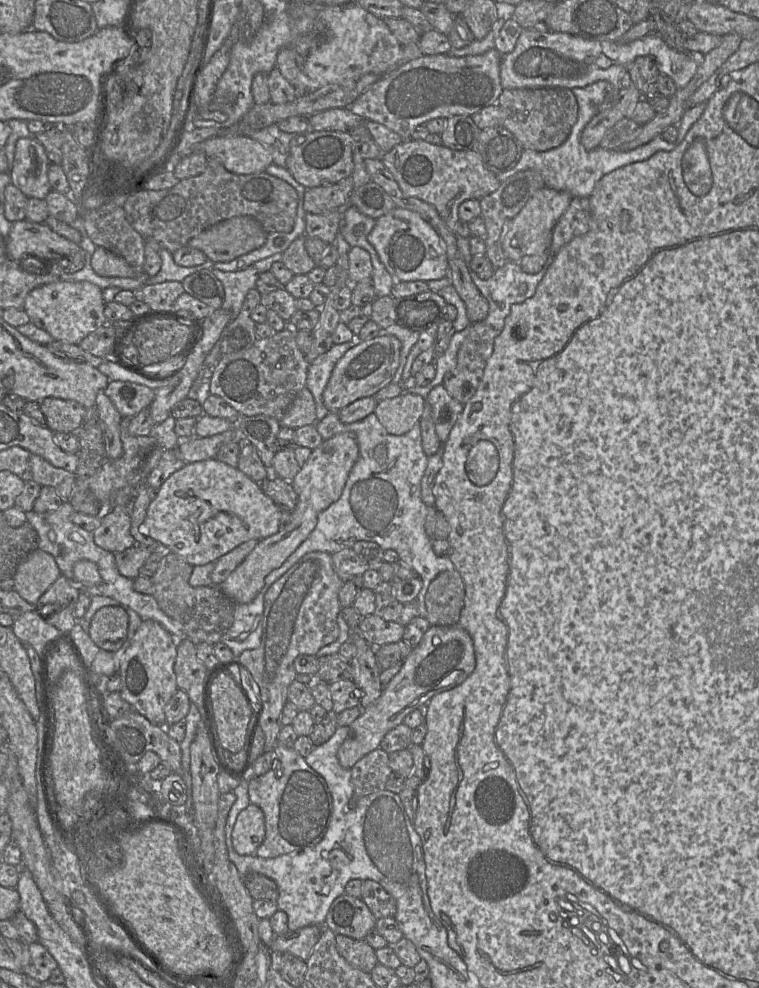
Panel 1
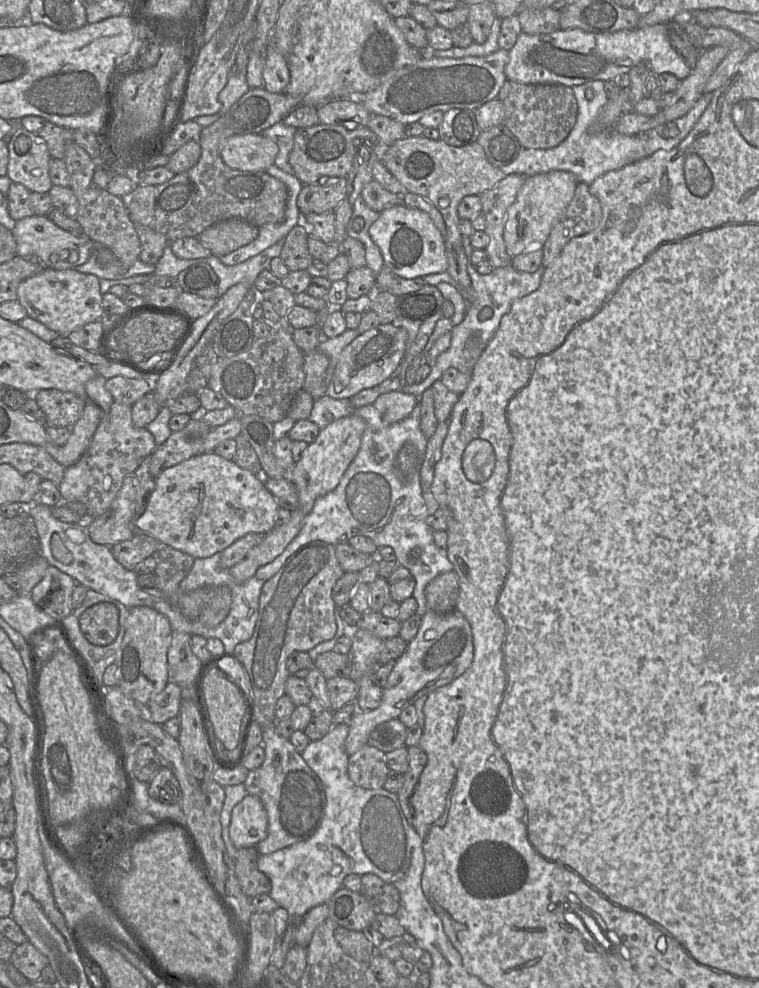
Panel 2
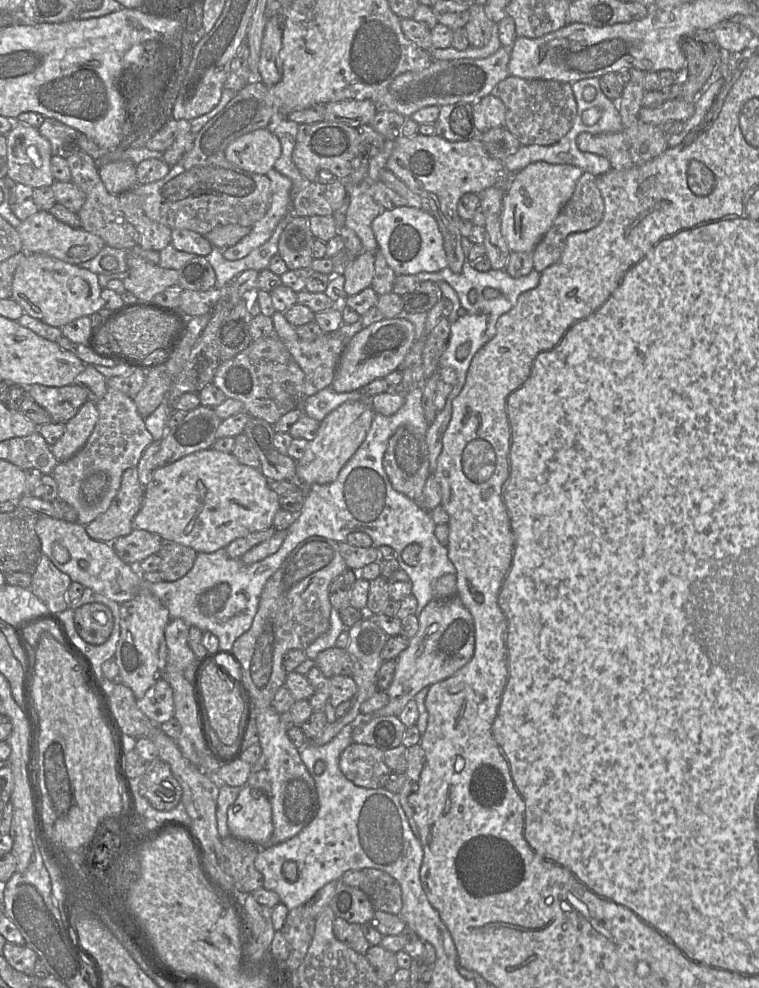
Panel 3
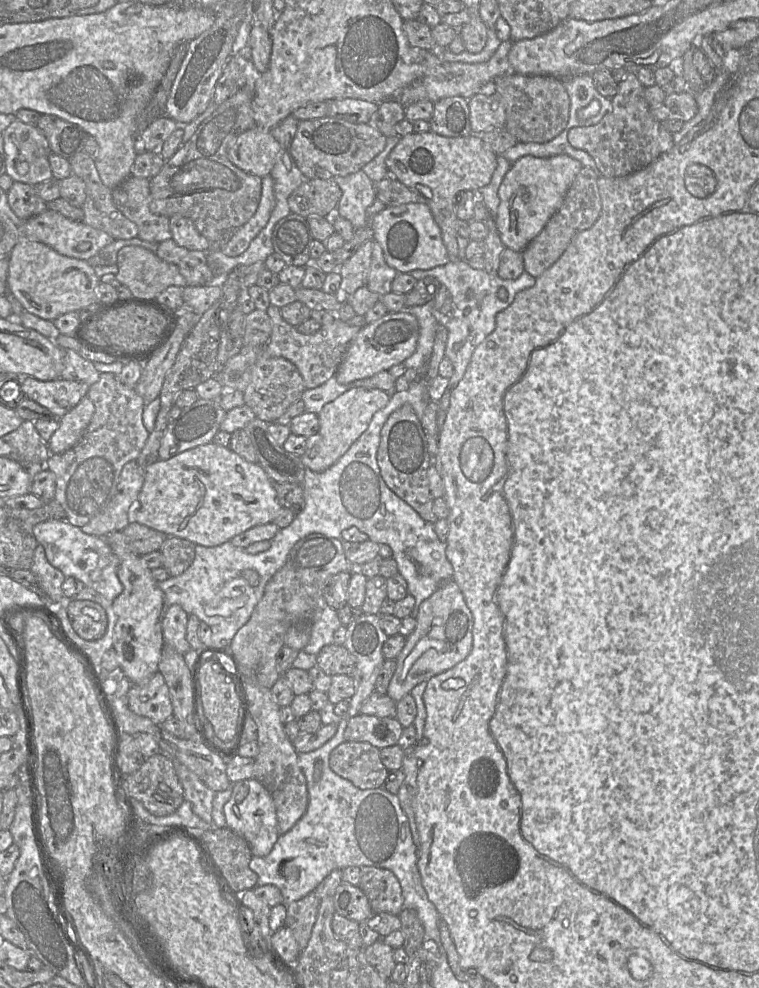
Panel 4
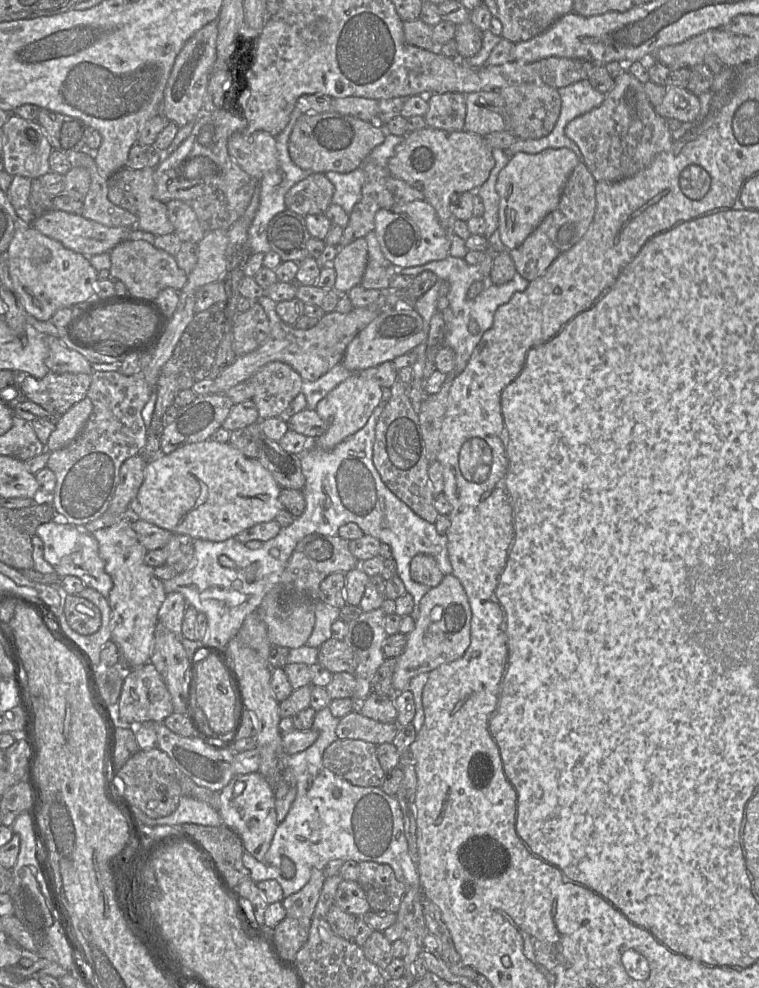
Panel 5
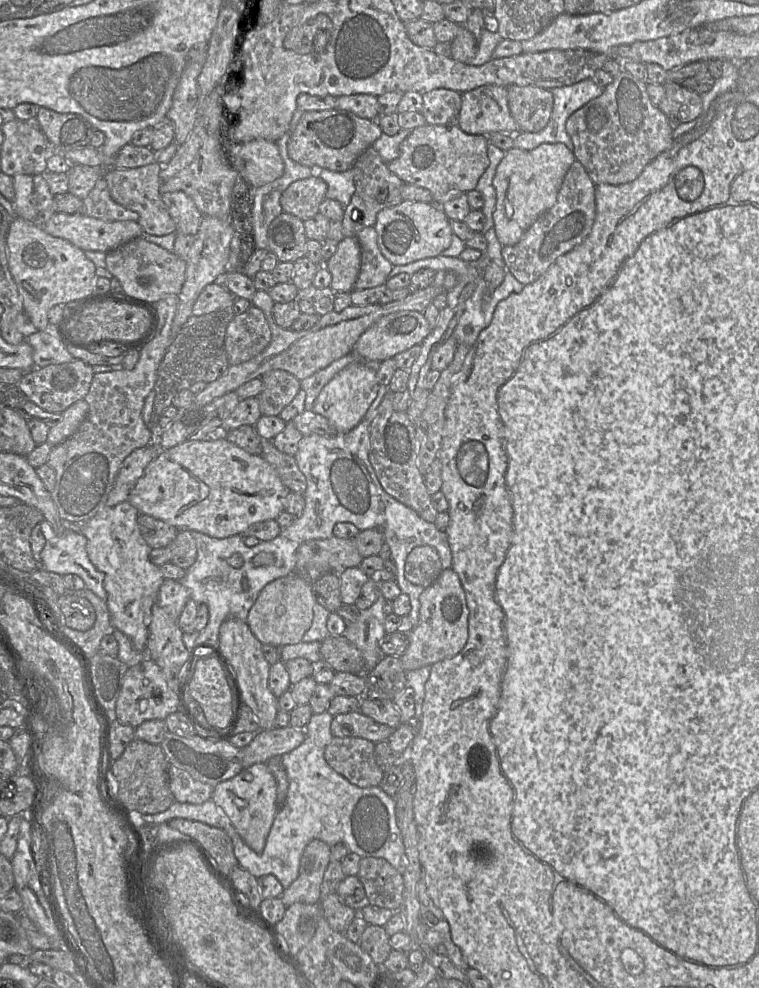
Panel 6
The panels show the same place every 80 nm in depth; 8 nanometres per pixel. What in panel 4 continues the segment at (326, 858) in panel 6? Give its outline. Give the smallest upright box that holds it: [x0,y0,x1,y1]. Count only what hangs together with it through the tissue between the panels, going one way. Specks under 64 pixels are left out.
[285,890,320,954]

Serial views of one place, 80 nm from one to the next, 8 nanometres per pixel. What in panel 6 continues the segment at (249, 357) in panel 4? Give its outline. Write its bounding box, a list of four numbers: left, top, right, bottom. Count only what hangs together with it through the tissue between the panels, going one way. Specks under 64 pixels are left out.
[257,370,300,416]

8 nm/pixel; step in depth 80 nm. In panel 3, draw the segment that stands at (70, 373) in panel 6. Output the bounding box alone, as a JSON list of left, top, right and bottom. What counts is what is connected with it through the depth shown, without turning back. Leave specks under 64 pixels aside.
[26,384,88,424]

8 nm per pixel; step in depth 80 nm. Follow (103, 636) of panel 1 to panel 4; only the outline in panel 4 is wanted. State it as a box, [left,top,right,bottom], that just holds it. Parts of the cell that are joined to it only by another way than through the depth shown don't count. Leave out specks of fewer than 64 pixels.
[65,600,107,641]

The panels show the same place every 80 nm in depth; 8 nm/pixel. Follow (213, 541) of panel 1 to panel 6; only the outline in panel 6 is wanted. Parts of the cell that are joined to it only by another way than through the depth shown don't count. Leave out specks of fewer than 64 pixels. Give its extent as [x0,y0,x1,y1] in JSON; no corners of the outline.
[129,439,288,539]

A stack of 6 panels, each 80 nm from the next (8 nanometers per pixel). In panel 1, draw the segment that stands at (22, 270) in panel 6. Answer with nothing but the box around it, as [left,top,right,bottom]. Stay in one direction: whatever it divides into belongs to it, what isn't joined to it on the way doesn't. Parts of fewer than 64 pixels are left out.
[24,281,106,343]

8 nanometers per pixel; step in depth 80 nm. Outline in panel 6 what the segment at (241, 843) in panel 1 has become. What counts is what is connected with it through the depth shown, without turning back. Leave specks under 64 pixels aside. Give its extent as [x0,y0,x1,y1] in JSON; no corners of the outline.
[212,763,278,854]

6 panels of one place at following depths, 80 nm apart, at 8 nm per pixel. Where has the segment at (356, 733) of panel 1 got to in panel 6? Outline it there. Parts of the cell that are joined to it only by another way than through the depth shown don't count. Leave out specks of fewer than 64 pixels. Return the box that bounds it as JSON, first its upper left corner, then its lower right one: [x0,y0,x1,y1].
[401,567,469,671]

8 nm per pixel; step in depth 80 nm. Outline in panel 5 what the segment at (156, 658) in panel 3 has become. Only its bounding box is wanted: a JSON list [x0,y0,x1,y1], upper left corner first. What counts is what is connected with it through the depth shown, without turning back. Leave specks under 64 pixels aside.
[92,515,167,668]

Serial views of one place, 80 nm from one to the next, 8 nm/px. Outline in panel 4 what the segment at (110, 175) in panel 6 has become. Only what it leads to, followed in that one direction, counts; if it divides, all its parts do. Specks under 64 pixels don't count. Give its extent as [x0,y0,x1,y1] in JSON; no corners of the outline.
[112,175,172,243]

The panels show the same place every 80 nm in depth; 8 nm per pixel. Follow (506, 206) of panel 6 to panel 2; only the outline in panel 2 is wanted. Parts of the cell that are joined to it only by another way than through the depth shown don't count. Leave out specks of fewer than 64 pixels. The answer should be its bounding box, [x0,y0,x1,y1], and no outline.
[504,171,578,256]

